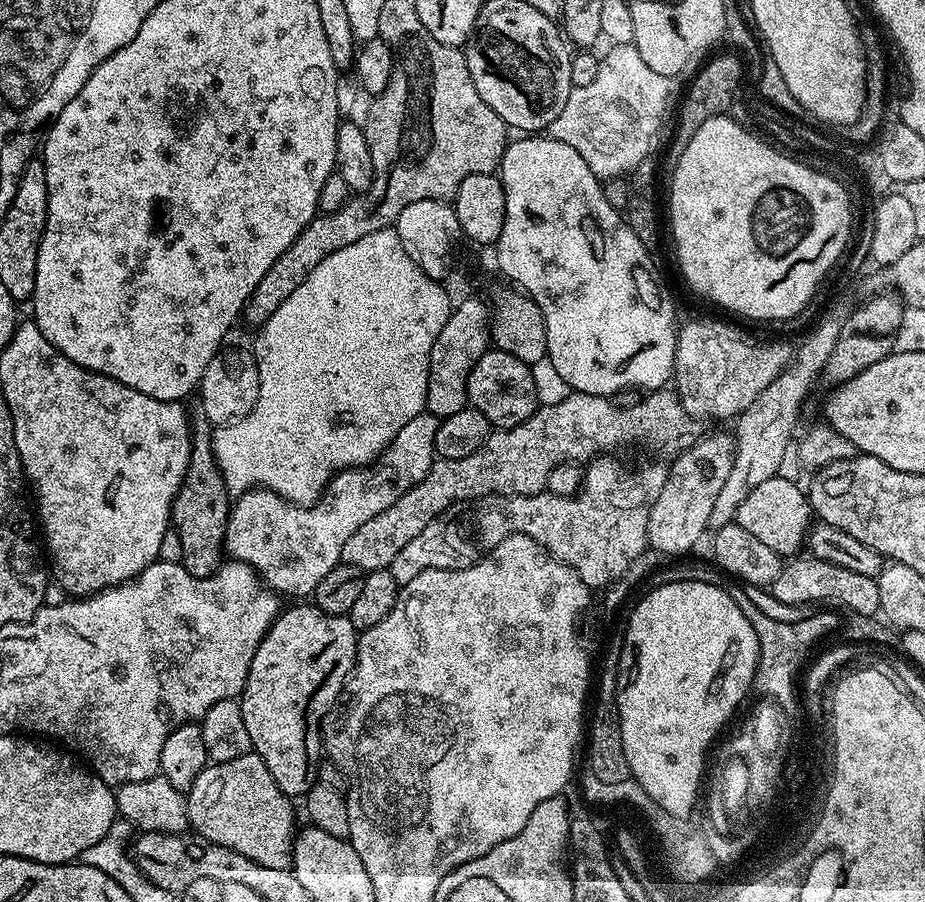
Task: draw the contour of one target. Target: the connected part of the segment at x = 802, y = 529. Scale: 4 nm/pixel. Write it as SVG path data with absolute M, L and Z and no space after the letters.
M777 474L774 478L766 478L746 497L742 506L738 506L735 521L742 530L748 531L754 538L759 538L765 546L770 546L782 558L792 558L796 552L805 547L808 530L814 523L814 513L808 505L808 493L792 480L787 480L784 474Z

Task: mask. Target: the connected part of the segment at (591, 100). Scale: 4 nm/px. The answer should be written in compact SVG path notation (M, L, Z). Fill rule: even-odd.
M614 44L607 50L594 82L573 88L570 98L566 98L566 106L562 106L562 114L546 129L547 135L558 142L574 146L586 166L604 182L616 176L628 176L639 163L653 155L652 143L660 132L668 95L672 92L669 77L650 70L642 62L642 54L638 54L635 44Z

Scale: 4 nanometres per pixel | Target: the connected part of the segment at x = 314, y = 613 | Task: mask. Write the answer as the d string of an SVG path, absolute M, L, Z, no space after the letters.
M315 603L293 604L296 604L293 608L285 607L281 611L272 623L272 629L262 638L258 650L254 650L254 662L250 662L250 674L238 699L242 719L246 721L246 730L250 733L252 751L260 755L262 762L266 762L266 770L270 770L270 774L274 774L274 782L278 782L278 790L285 792L289 798L303 798L318 782L322 759L320 723L335 706L340 691L342 696L356 666L358 629L347 616L326 614Z

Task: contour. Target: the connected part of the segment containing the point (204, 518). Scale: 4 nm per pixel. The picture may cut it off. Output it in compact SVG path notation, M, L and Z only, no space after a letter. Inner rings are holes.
M201 410L191 417L190 423L192 425L190 466L186 470L186 478L172 503L170 524L182 542L180 563L190 574L194 574L194 578L206 578L217 572L226 560L224 535L228 525L230 493L228 487L224 485L224 479L214 458L213 424Z

